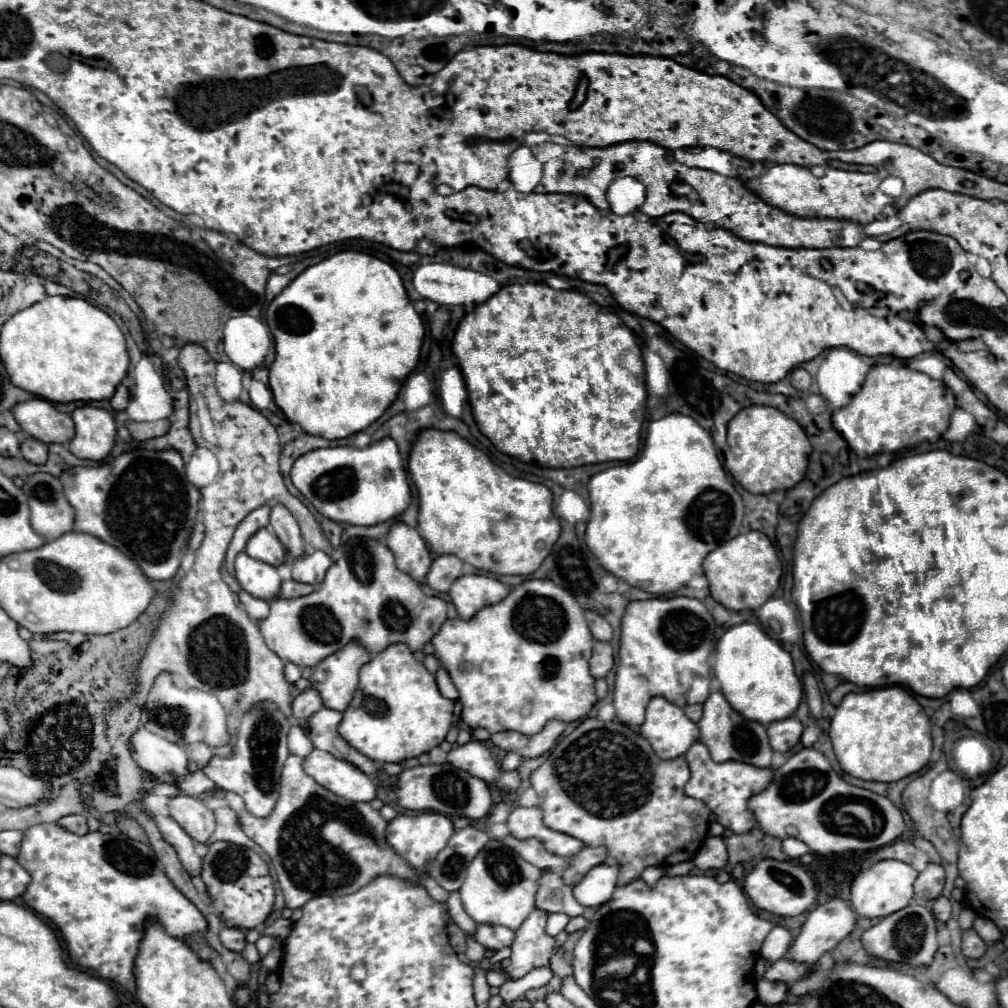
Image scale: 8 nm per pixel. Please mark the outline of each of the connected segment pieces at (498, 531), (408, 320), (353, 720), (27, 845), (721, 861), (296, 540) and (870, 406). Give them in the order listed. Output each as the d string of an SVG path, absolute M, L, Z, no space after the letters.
M419 432L409 456L409 474L419 492L417 528L435 554L457 554L491 574L527 576L541 566L559 538L549 488L509 476L455 432Z
M339 252L339 254L333 254L331 258L325 258L323 262L319 262L319 266L311 266L307 270L303 270L267 308L267 324L271 328L271 334L275 338L275 360L269 368L269 386L271 386L271 392L273 392L273 398L275 398L275 404L281 408L281 412L285 414L285 418L293 424L299 424L305 432L309 432L311 436L321 436L325 440L339 440L339 438L347 438L355 432L361 432L365 430L367 426L371 426L391 404L393 400L397 398L405 378L415 370L417 362L419 362L419 350L421 350L421 344L423 344L423 334L425 334L425 326L423 326L423 320L421 316L415 312L407 292L405 292L405 286L401 282L401 276L397 274L397 270L375 258L375 256L369 256L369 254L363 254L363 252Z
M391 644L381 654L375 654L359 672L359 688L343 712L343 722L339 724L339 734L361 754L367 758L385 764L385 762L403 762L409 758L417 758L431 748L439 746L453 722L453 702L443 698L435 676L427 672L427 668L417 662L405 644Z
M37 824L25 830L17 862L31 874L23 902L57 926L71 964L91 970L133 996L135 958L147 920L159 922L203 962L217 956L205 940L207 924L199 908L165 876L153 848L145 842L101 832L77 836L57 824Z
M707 838L701 846L701 850L695 854L693 862L699 870L715 870L723 868L727 864L727 846L723 844L721 838Z
M277 504L275 508L271 508L271 522L269 522L271 530L275 532L275 536L281 540L281 544L287 550L287 556L291 560L297 560L297 556L303 556L303 540L301 540L301 530L297 520L291 516L291 512Z
M873 366L853 400L845 408L833 412L833 428L847 440L857 456L900 452L917 447L921 442L934 444L947 430L953 412L947 394L947 386L941 380L933 380L923 372L907 366Z

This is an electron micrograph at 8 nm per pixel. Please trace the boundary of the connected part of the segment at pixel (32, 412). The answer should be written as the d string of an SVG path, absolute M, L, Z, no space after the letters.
M33 398L21 402L13 408L13 416L29 436L43 444L67 444L73 438L71 416L57 412L47 400Z

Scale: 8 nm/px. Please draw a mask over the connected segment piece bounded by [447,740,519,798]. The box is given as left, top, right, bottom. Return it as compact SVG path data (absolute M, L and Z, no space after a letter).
M471 740L465 746L453 746L453 750L447 754L447 762L485 782L495 782L499 788L505 788L509 792L509 798L515 794L515 788L519 786L519 774L501 772L499 764L495 762L487 746L479 740Z

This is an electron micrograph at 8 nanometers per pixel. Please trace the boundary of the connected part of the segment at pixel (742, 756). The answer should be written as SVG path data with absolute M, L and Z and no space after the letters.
M715 692L705 700L703 718L697 722L697 726L701 730L699 740L709 748L713 762L737 760L737 762L745 762L745 764L751 764L751 766L757 766L757 768L769 768L771 766L773 750L769 746L765 726L759 724L759 722L751 722L751 720L743 718L741 714L737 714L729 706L729 702L723 698L721 692Z

